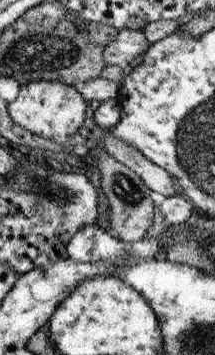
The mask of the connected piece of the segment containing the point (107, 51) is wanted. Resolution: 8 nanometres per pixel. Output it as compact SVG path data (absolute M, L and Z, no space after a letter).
M122 29L118 30L118 34L113 38L112 43L108 43L103 51L103 57L106 65L112 65L114 68L117 65L125 65L132 62L137 56L142 56L150 48L150 43L145 37L144 30Z

